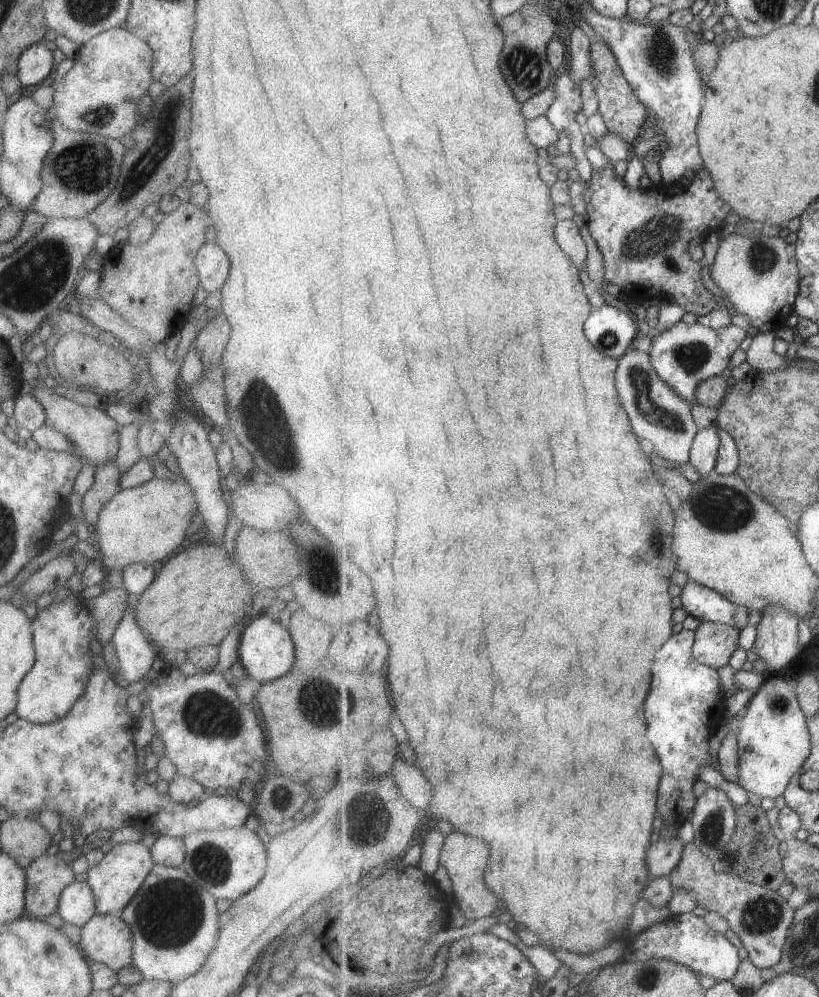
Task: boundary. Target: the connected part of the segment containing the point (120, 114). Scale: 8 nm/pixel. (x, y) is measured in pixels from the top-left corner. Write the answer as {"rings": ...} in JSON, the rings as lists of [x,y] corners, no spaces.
{"rings":[[[114,27],[87,40],[76,52],[72,59],[73,66],[59,78],[54,79],[53,88],[53,113],[55,118],[67,132],[91,134],[105,138],[120,139],[127,137],[135,124],[140,121],[137,112],[137,100],[147,93],[147,87],[153,81],[151,78],[151,56],[149,46],[131,34],[124,27]]]}

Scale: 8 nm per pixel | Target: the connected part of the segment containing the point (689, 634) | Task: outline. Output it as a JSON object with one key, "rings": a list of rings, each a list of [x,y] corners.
{"rings":[[[678,629],[663,646],[659,660],[655,660],[655,680],[645,708],[649,738],[659,750],[665,768],[659,788],[659,814],[674,826],[693,817],[698,800],[693,794],[693,786],[699,780],[703,766],[708,764],[715,768],[709,740],[723,720],[726,706],[719,672],[694,658],[696,636],[695,631]]]}

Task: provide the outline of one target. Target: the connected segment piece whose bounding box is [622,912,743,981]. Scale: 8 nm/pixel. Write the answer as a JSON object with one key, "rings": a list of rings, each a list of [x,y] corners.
{"rings":[[[692,912],[674,915],[669,920],[663,920],[661,924],[653,924],[651,928],[643,930],[640,936],[635,937],[633,944],[626,948],[622,959],[635,962],[635,960],[649,960],[652,957],[691,966],[699,974],[717,981],[731,980],[735,974],[738,974],[739,966],[743,962],[739,956],[739,948],[731,944],[723,932],[711,928],[707,920],[695,916]]]}

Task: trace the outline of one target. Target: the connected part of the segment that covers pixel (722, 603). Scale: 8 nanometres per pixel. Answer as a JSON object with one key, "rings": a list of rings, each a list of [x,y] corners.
{"rings":[[[690,581],[679,596],[686,613],[701,622],[729,624],[739,630],[749,624],[749,608],[731,602],[721,593]]]}

